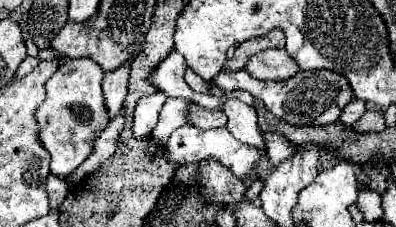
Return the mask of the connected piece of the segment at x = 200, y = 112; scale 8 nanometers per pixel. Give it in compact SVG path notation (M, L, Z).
M190 102L188 106L188 124L208 130L208 128L220 128L226 126L226 118L222 118L222 112L214 112L208 110L204 106L200 106L198 102Z

